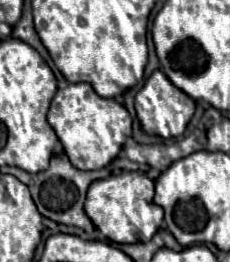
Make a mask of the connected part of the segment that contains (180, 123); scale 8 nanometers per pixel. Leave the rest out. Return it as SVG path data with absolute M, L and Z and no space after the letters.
M155 70L151 74L151 78L145 82L145 86L137 92L135 110L137 110L137 118L141 122L141 128L147 134L161 136L161 138L175 138L175 136L181 136L185 132L187 122L191 120L191 116L195 112L195 104L185 92L177 90L169 82L169 78L165 78L165 74L161 70Z

